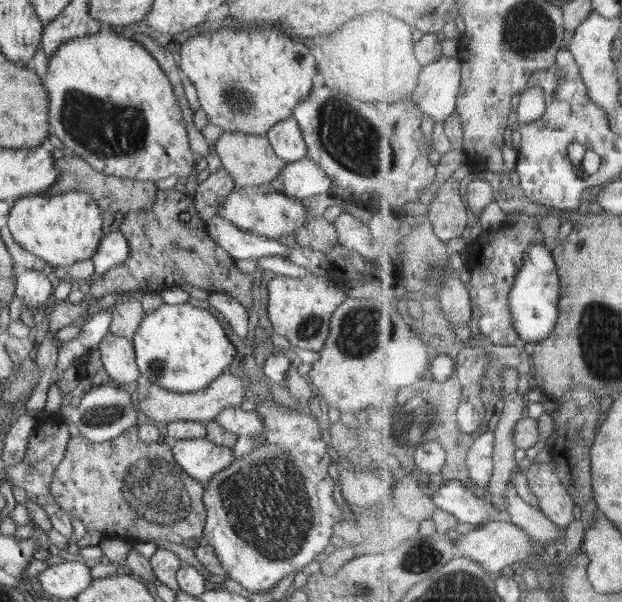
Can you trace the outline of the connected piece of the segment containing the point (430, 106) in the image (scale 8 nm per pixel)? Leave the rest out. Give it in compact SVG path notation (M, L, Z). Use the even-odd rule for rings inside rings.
M443 56L434 65L424 66L414 101L427 117L446 121L459 112L464 83L464 61L459 56Z

